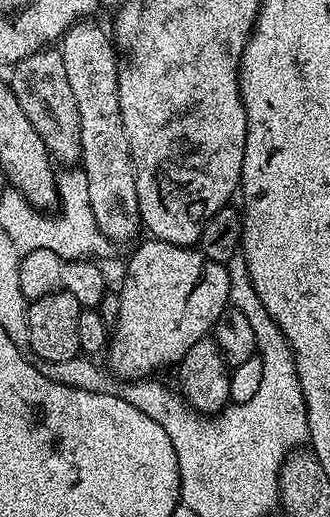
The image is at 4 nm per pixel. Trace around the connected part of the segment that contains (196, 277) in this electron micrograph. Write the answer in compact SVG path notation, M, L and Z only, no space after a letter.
M155 239L147 240L141 240L135 246L137 249L133 251L132 258L124 269L124 282L118 286L121 306L106 350L107 368L125 381L148 379L159 374L156 372L167 365L175 366L184 358L186 351L194 347L194 343L211 334L218 315L222 315L225 309L229 308L228 266L206 260L196 247Z

